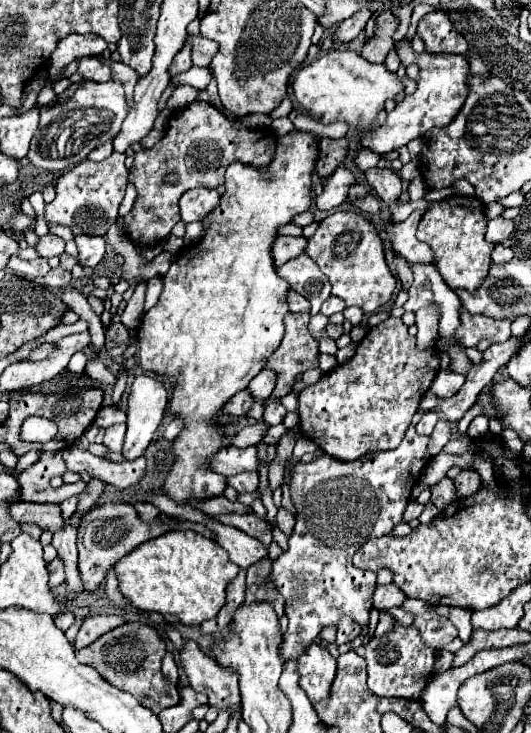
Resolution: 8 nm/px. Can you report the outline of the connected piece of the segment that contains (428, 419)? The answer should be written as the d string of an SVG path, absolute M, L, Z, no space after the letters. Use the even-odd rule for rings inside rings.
M422 411L422 417L416 425L416 433L418 435L430 435L436 423L438 423L438 413L436 411Z

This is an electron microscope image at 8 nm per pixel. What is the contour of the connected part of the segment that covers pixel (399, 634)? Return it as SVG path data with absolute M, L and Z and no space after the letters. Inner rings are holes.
M396 625L392 633L378 639L372 637L366 643L366 663L368 663L368 689L378 697L406 697L418 699L426 681L432 677L432 665L436 659L434 649L422 643L414 627Z

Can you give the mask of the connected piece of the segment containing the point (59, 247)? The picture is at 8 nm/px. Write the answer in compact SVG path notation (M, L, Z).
M48 233L46 237L40 237L40 243L38 243L36 251L38 251L42 257L46 257L46 259L50 259L50 257L54 257L54 255L62 255L62 253L64 253L64 239L58 237L58 235Z

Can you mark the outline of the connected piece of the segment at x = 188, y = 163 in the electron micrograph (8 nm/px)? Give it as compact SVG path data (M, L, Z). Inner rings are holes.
M194 101L184 109L178 109L170 115L164 137L152 147L138 151L134 155L134 165L128 173L128 181L136 187L138 197L134 201L132 211L124 217L124 231L132 239L134 245L154 245L164 241L172 227L180 221L178 213L178 199L184 191L194 187L208 187L216 189L224 183L224 171L232 161L242 161L250 165L264 167L276 149L276 139L256 131L248 129L238 121L226 119L214 105L206 101ZM204 149L216 149L220 155L218 161L208 161L208 157L202 157L200 153ZM164 173L180 173L180 183L164 187L162 177Z

